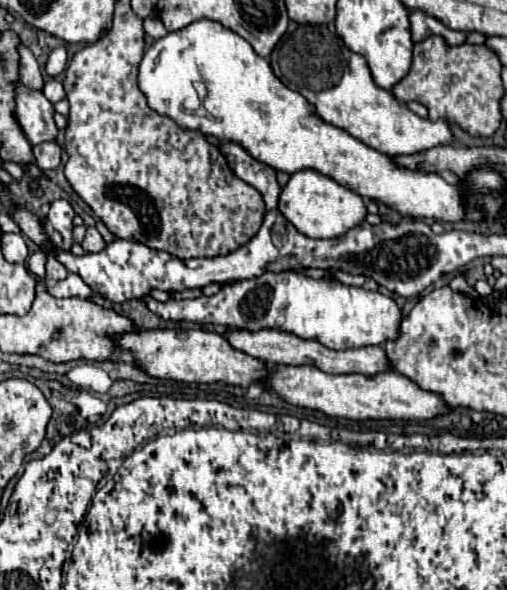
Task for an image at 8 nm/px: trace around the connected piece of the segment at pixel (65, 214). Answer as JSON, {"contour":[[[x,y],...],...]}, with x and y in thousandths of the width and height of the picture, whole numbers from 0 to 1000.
{"contour":[[[108,339],[101,346],[101,356],[93,363],[93,376],[97,383],[105,383],[120,400],[124,400],[124,420],[136,424],[140,414],[144,414],[144,400],[140,400],[140,390],[144,390],[144,353],[136,342],[128,339]]]}

